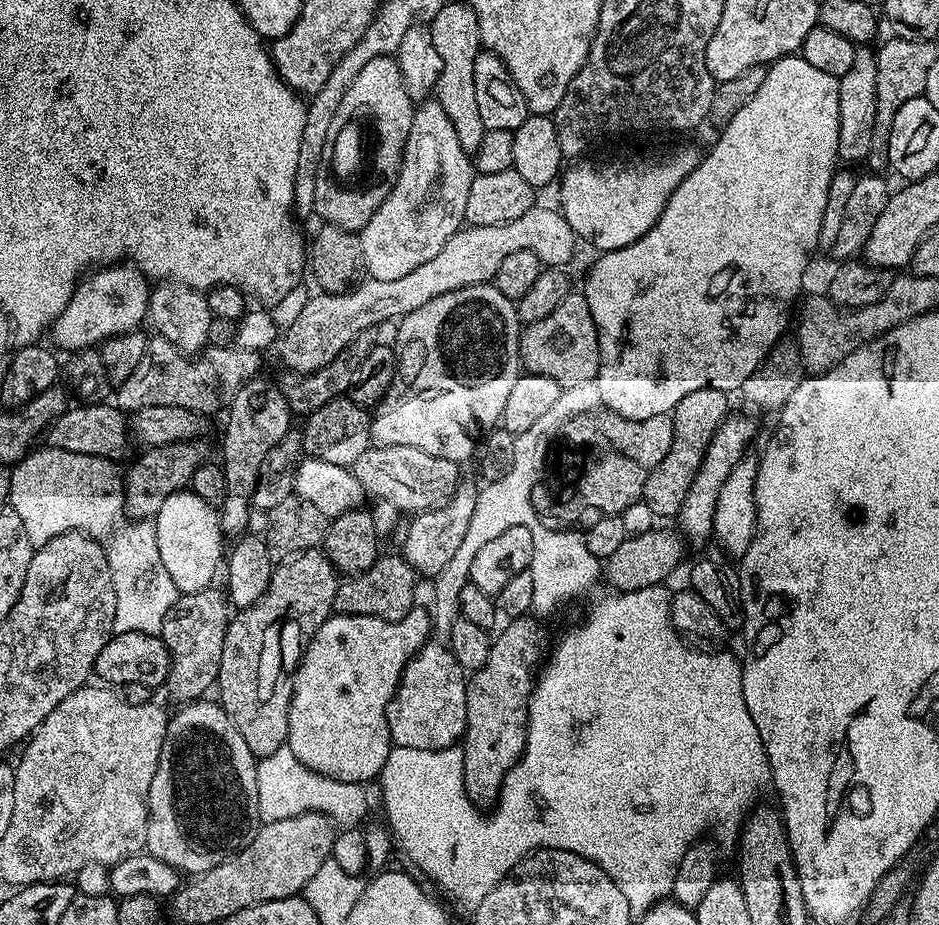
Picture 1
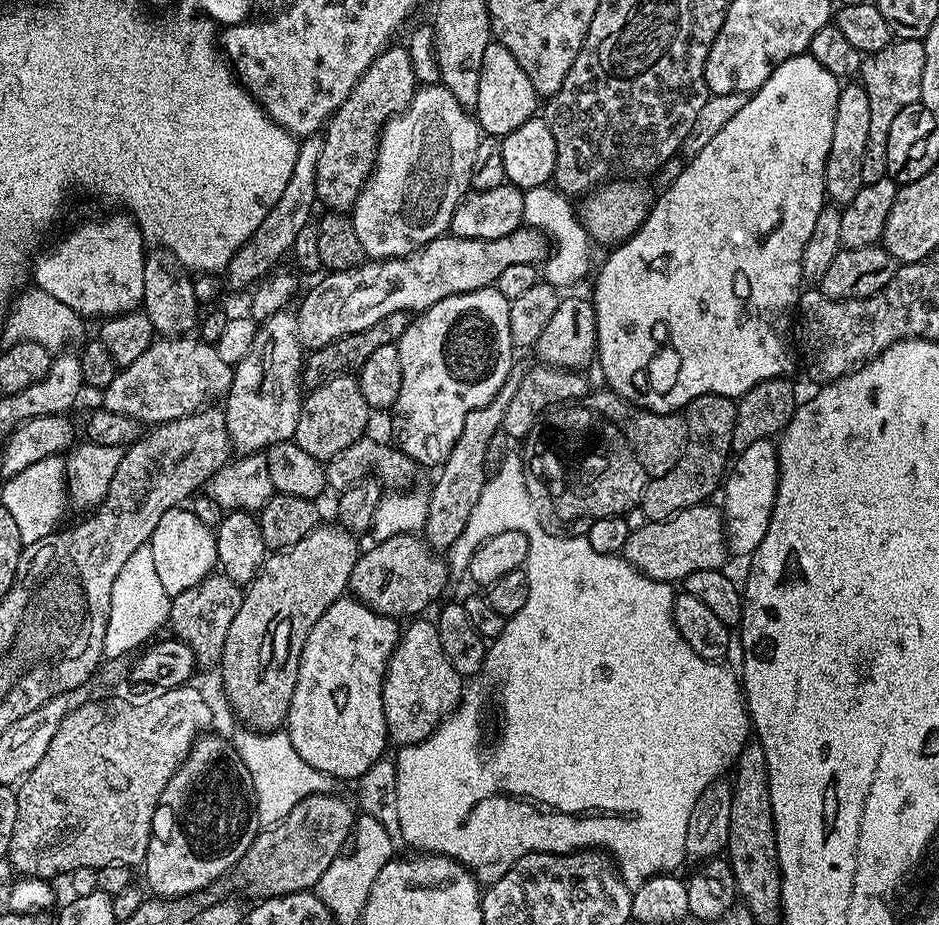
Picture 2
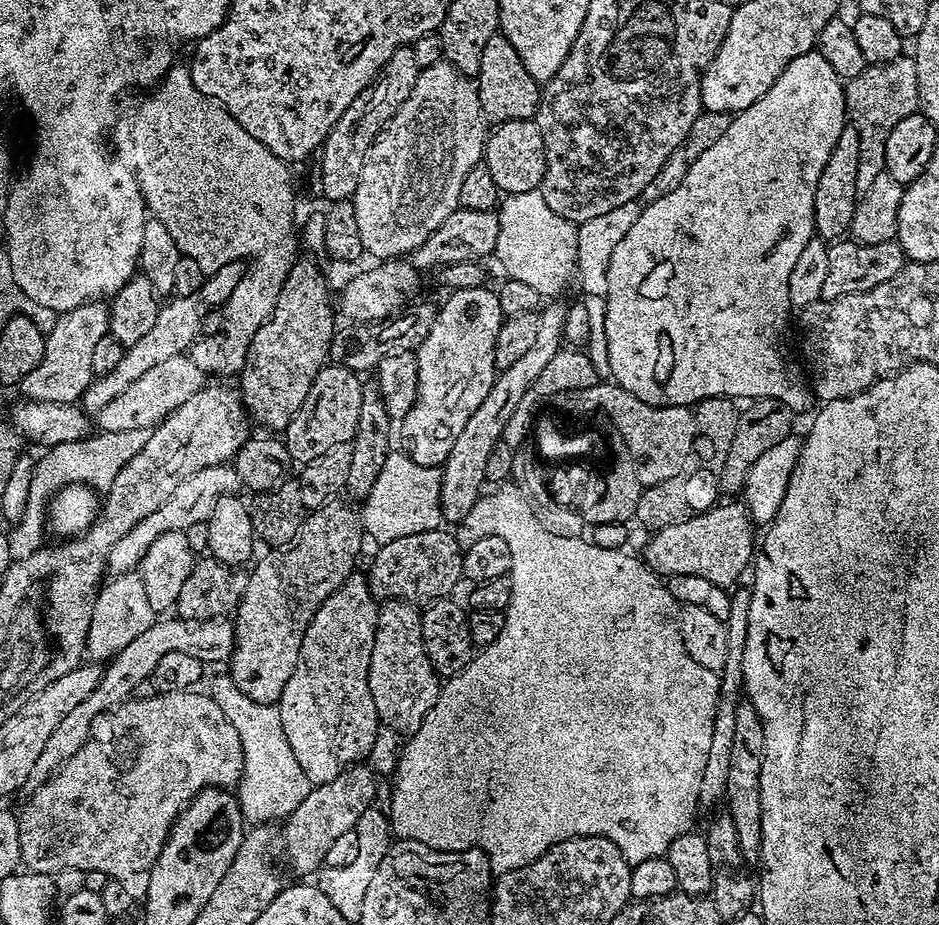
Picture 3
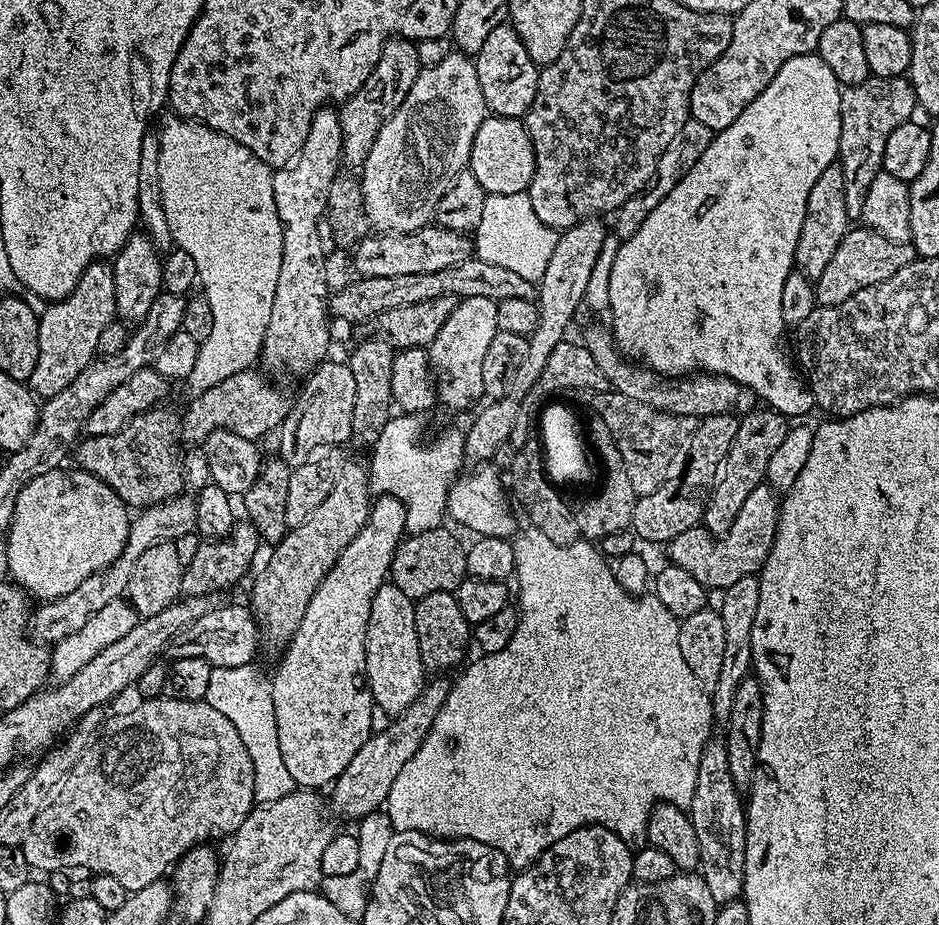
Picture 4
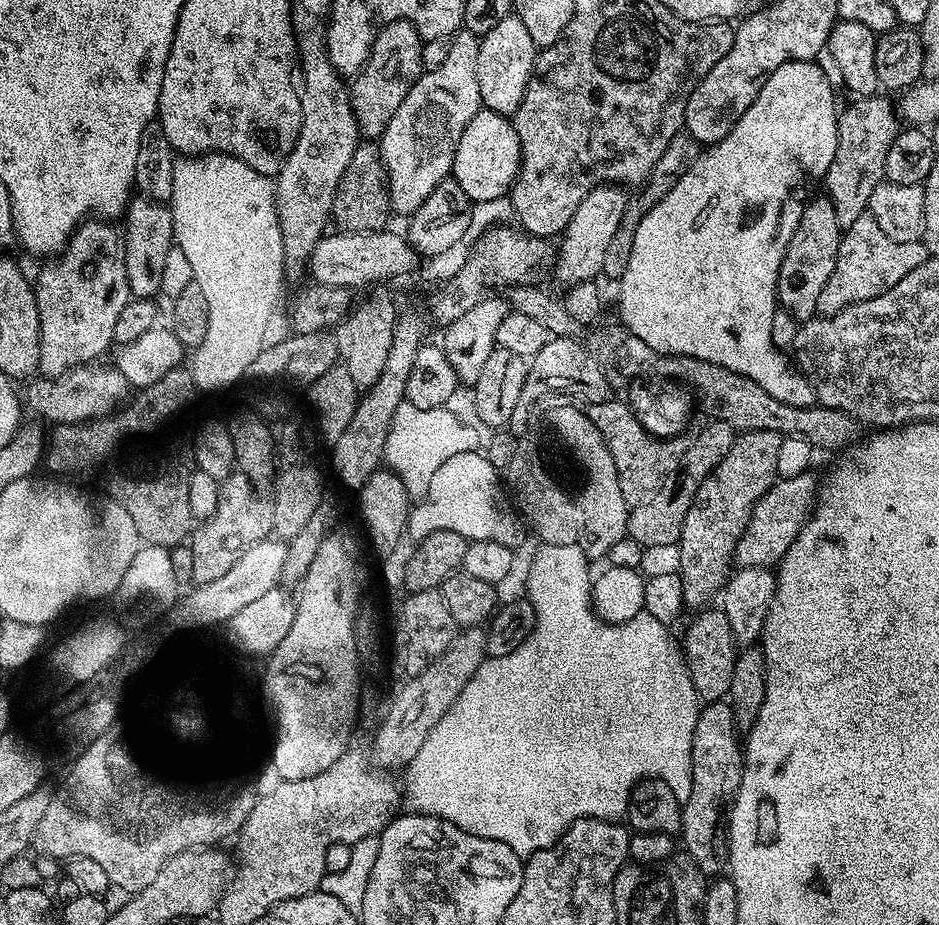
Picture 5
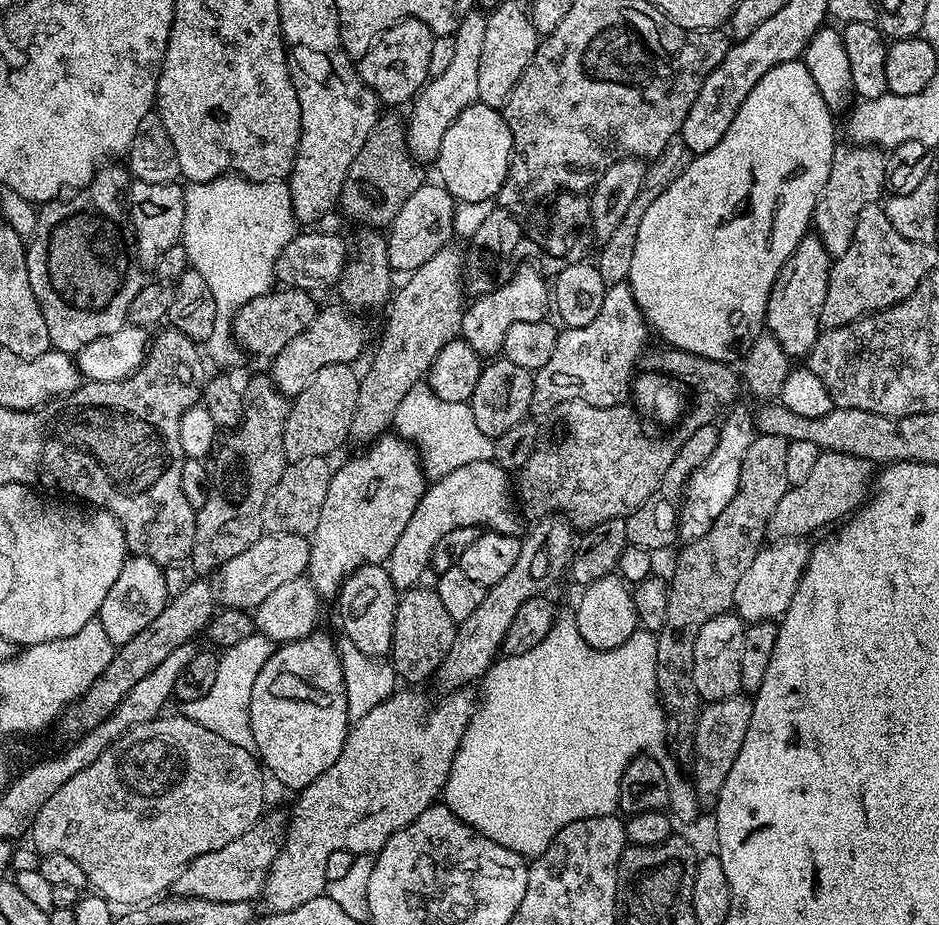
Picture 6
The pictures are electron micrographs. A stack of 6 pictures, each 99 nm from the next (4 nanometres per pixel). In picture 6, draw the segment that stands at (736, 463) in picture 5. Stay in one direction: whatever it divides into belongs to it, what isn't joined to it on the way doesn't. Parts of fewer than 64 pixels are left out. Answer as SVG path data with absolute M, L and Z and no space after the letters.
M753 435L750 448L746 450L742 458L740 481L734 494L730 498L730 504L718 514L718 518L710 528L697 540L687 541L683 545L680 557L676 560L676 569L670 575L668 586L668 601L666 602L666 622L662 622L660 631L655 633L656 638L656 694L660 698L660 704L664 708L665 717L673 725L676 724L685 730L695 725L697 716L700 715L702 701L698 690L694 686L694 641L698 638L698 630L710 622L718 614L729 611L734 602L734 590L750 567L750 562L760 549L765 547L768 533L768 519L774 514L774 506L782 502L782 494L789 490L789 482L786 478L786 450L789 441L777 436Z

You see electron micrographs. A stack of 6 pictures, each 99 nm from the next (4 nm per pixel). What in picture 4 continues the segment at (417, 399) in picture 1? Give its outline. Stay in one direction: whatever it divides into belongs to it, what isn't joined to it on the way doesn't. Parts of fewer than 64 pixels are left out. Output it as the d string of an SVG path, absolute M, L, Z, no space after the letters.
M466 298L446 318L446 326L438 330L438 338L430 345L432 370L436 378L436 395L448 408L468 408L484 396L482 358L497 331L496 301L490 298Z

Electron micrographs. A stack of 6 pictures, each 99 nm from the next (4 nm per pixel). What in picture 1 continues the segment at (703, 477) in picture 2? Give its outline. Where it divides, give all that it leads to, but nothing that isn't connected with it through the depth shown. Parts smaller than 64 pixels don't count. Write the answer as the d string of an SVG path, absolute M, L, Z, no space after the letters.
M703 388L686 394L686 398L682 398L682 402L678 402L678 406L672 409L670 415L674 426L674 442L670 442L670 451L666 458L662 458L658 466L648 469L644 487L643 502L653 511L656 518L679 517L680 508L686 502L686 494L702 466L710 442L722 426L722 422L730 415L728 400L730 396L727 392Z

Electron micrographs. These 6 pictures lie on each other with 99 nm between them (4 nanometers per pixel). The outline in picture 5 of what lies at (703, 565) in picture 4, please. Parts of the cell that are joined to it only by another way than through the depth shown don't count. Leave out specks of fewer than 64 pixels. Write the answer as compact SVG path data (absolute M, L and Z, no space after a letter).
M809 470L797 476L778 478L770 486L770 490L762 494L736 547L735 563L740 568L771 569L779 565L818 503L818 476L816 480L814 473L815 471Z

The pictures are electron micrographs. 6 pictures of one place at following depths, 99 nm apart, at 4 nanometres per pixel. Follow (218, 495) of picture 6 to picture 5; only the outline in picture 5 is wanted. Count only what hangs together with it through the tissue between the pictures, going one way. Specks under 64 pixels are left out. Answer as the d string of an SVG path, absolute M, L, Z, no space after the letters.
M233 471L220 485L218 510L209 520L203 521L191 533L192 544L192 581L193 585L215 582L227 574L250 550L250 546L258 546L258 542L269 539L272 531L272 510L267 499L259 496L257 485L253 484L243 472Z

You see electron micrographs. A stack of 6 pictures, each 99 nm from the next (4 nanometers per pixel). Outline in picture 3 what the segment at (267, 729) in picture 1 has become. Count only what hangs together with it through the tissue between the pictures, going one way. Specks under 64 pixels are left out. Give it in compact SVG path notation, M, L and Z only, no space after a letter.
M333 502L320 508L313 508L305 515L298 534L289 544L280 548L268 548L260 561L257 559L248 572L246 590L234 613L236 630L236 649L230 657L230 675L233 682L254 702L276 704L280 699L294 666L298 666L298 654L302 650L302 638L314 618L314 614L357 571L356 559L360 556L360 547L366 544L364 521L361 513L348 504Z

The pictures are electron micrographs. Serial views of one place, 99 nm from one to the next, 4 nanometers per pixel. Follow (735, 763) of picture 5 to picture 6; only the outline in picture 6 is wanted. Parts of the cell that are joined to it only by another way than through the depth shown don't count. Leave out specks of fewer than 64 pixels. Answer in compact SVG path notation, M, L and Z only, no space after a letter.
M743 691L735 692L730 698L709 700L700 709L692 735L692 776L690 783L696 791L696 799L701 802L715 801L722 790L722 782L726 782L726 774L730 774L730 766L734 766L734 758L738 758L738 750L742 750L742 738L746 738L746 730L750 730L750 714L752 713L751 695Z

